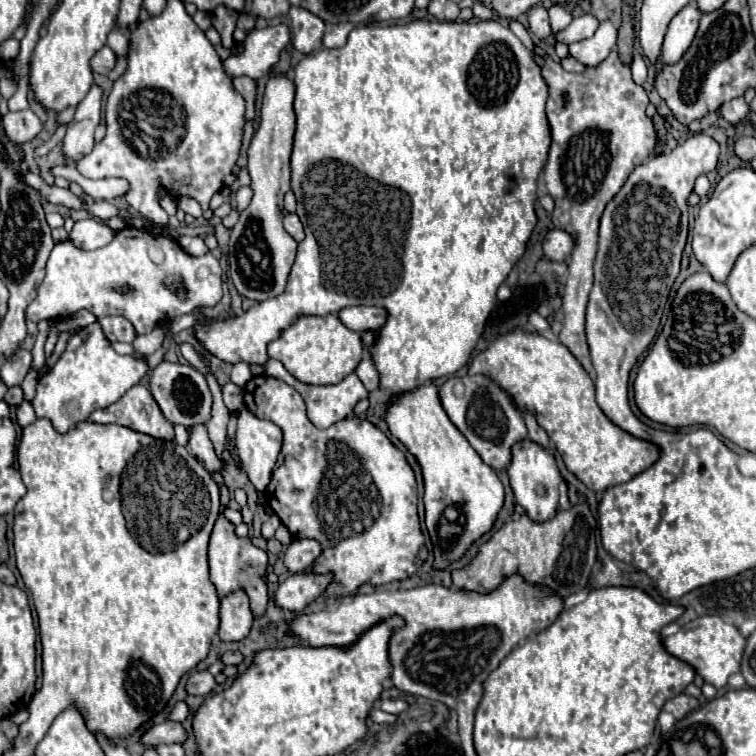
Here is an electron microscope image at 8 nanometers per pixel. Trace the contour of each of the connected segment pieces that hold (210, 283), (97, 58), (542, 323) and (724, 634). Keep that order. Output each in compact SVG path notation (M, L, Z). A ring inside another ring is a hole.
M123 228L123 230L115 232L115 238L107 246L97 248L93 252L79 250L71 242L55 244L55 248L51 250L51 256L47 260L45 280L41 282L37 298L29 304L25 314L31 322L67 318L79 310L89 310L97 318L109 316L109 314L119 314L119 316L125 316L135 326L137 334L149 334L157 324L161 324L165 320L173 320L181 314L191 314L195 310L215 306L223 296L221 276L223 276L223 270L211 252L197 258L197 256L183 252L183 248L175 240L169 240L163 234L153 236L147 230ZM125 286L131 288L127 294L121 292L121 288L125 288Z
M103 46L99 52L95 52L95 56L91 58L89 66L97 74L109 74L113 70L113 66L115 66L115 60L117 58L115 58L113 50L109 46Z
M533 312L531 316L529 316L529 326L535 330L535 332L539 332L539 334L545 334L545 332L549 332L549 322L543 318L543 316L539 316L539 312Z
M701 616L699 620L691 620L685 626L681 626L677 634L663 638L663 646L669 654L693 666L695 672L705 682L713 684L715 688L723 688L727 684L727 678L739 672L745 638L739 634L739 630L731 622L723 620L721 616Z

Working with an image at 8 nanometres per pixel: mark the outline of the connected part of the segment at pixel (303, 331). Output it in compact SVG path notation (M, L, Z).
M335 314L327 316L303 316L291 328L283 330L281 338L269 344L269 358L279 360L291 376L305 384L337 384L343 376L351 374L363 358L361 336L347 326Z

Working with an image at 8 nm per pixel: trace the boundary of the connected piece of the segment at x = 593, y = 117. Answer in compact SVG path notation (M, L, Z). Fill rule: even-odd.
M611 50L609 58L599 66L587 68L581 74L567 72L559 62L545 56L541 72L549 86L547 122L551 130L551 148L543 166L543 180L555 200L551 220L557 228L575 238L569 278L563 292L561 310L565 318L559 340L595 380L596 372L585 340L585 308L593 286L599 218L607 202L621 190L627 176L649 158L657 144L657 136L651 118L645 116L645 108L649 104L647 92L631 80L631 68L621 64L617 50ZM563 92L569 96L569 102L563 100Z

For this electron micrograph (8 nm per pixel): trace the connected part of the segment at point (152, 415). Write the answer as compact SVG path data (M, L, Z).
M141 384L127 390L127 394L109 408L95 410L91 414L91 422L119 424L159 440L175 440L173 424L165 420L161 408L155 404L155 398Z

